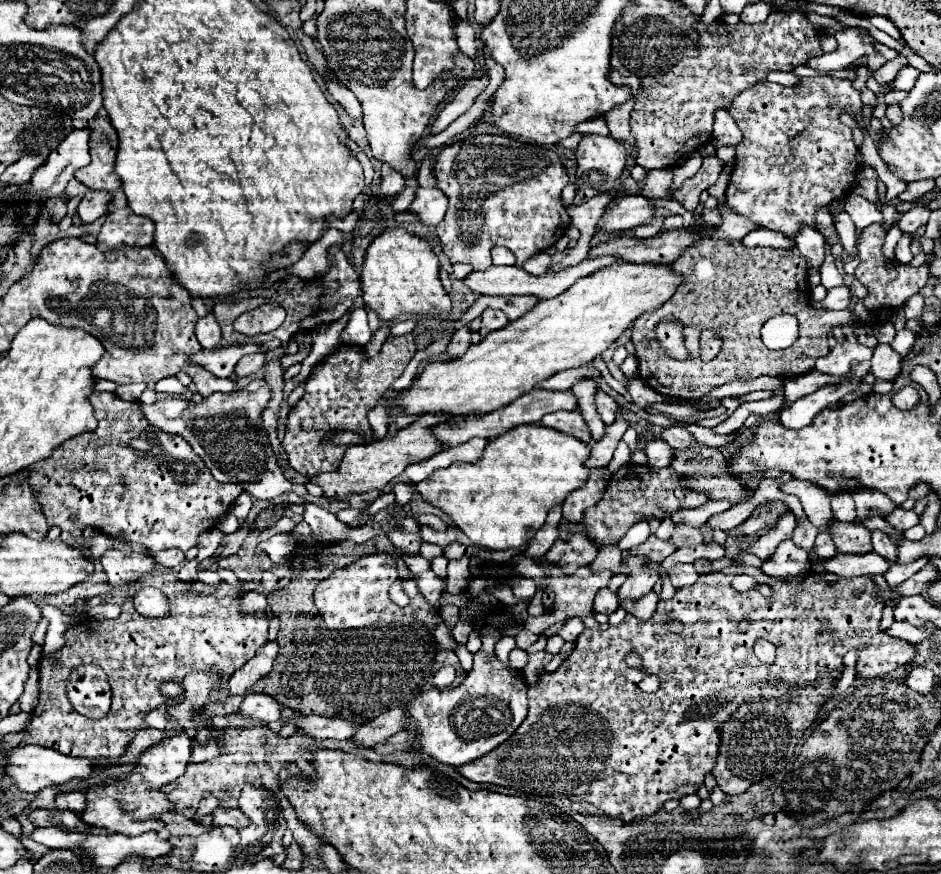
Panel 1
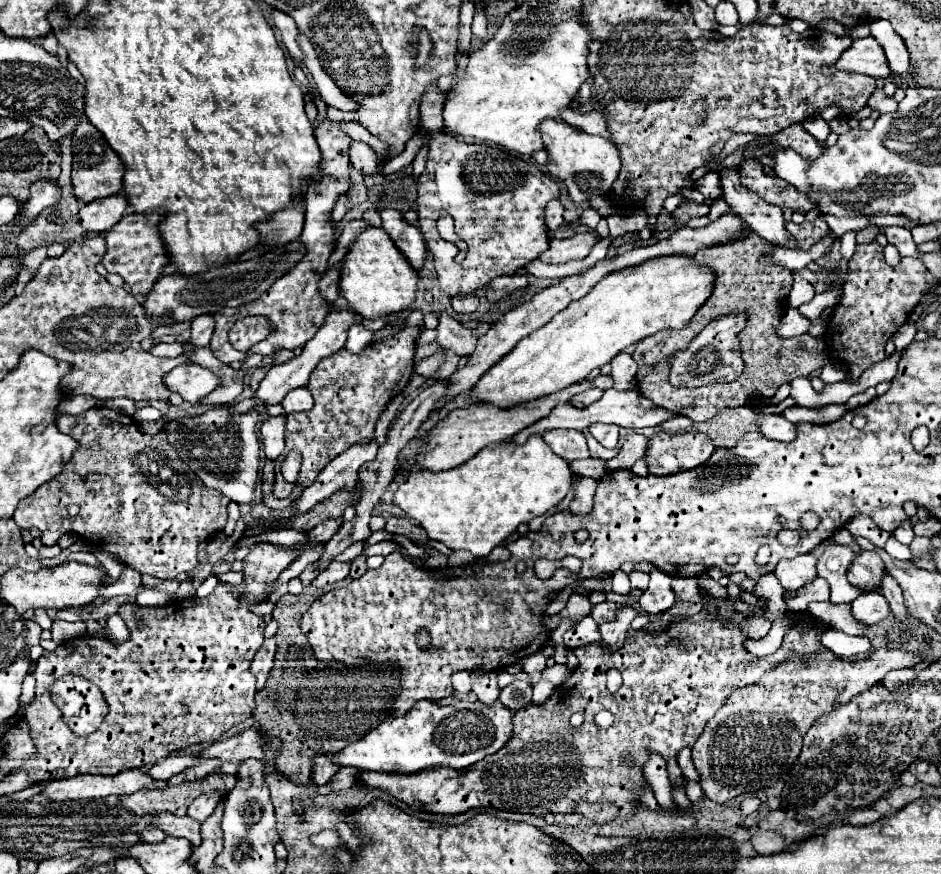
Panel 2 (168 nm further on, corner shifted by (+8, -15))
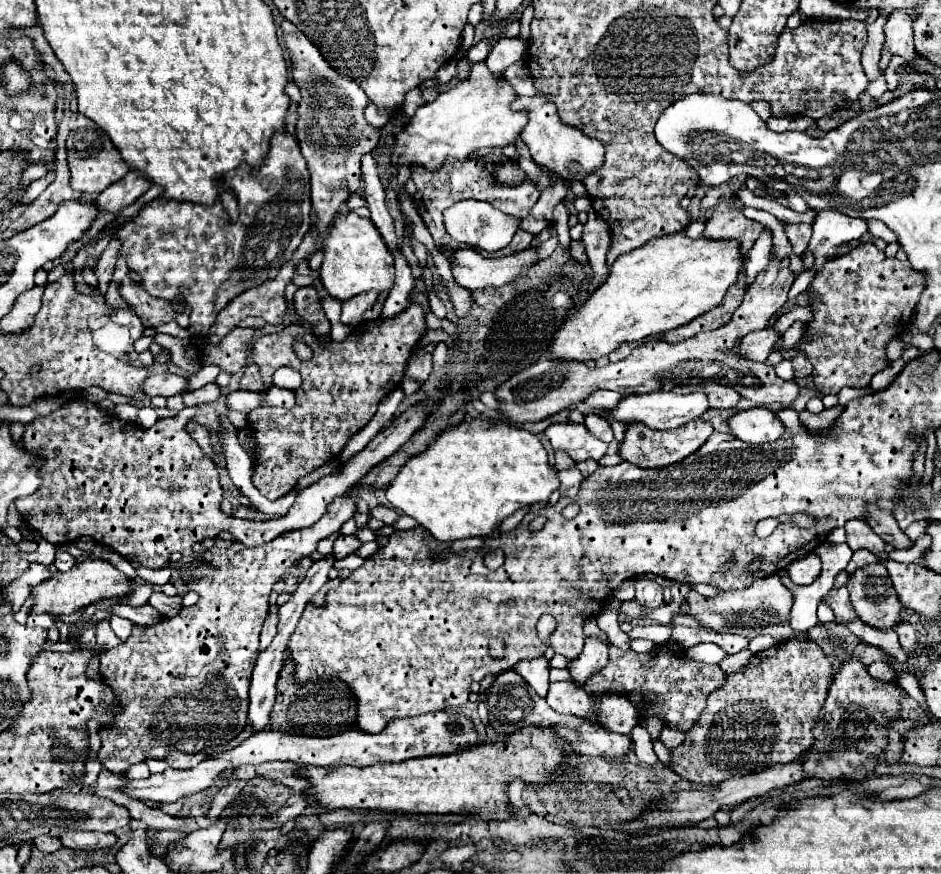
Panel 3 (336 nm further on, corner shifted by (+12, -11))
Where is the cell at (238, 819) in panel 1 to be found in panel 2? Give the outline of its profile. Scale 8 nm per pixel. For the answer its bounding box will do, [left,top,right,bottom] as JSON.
[152,811,202,847]

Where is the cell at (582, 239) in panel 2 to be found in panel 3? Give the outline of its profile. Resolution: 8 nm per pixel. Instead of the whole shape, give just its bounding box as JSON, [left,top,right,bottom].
[438,245,536,289]

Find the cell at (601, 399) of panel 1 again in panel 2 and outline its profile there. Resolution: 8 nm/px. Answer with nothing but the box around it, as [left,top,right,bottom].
[588,423,620,449]

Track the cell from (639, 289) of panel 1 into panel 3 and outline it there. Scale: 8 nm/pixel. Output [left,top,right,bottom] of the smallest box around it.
[550,233,742,361]

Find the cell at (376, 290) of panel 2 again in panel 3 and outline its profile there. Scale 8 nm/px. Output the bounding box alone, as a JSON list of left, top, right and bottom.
[320,211,394,301]

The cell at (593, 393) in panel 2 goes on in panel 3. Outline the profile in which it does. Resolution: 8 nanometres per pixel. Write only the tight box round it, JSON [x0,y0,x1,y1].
[578,391,624,415]

